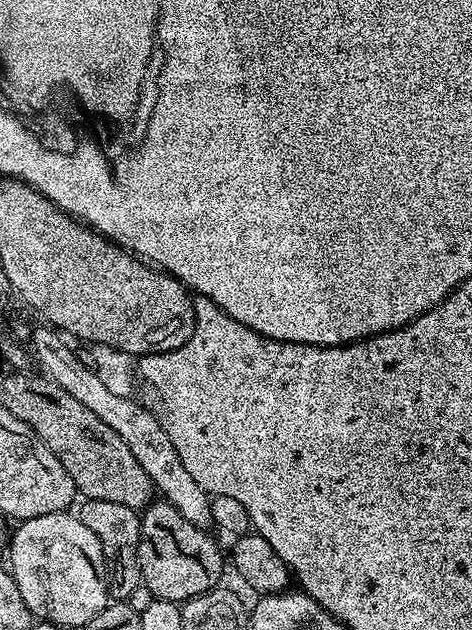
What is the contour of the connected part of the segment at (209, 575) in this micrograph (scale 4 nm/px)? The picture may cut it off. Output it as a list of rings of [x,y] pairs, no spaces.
[[[164,499],[154,500],[141,513],[137,562],[141,568],[141,580],[153,592],[156,600],[184,603],[222,584],[221,572],[227,569],[227,561],[226,558],[225,561],[221,558],[221,549],[211,534],[212,532],[195,527],[195,523],[187,523],[187,519],[183,519],[183,515],[179,515],[179,511],[175,511],[175,507]]]

